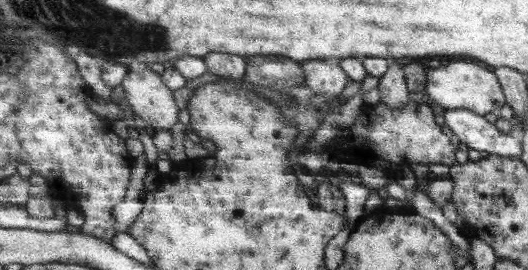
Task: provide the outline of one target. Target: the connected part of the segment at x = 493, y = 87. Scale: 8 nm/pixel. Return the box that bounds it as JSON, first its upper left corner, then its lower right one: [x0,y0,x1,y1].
[426,62,506,114]

